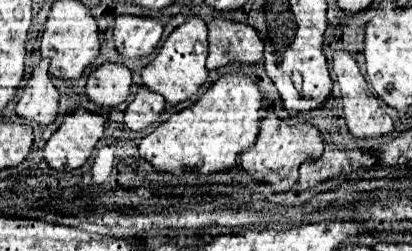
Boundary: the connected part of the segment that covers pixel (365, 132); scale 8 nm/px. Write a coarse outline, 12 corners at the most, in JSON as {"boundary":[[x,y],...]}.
{"boundary":[[334,55],[346,127],[356,139],[390,135],[394,121],[356,61]]}

